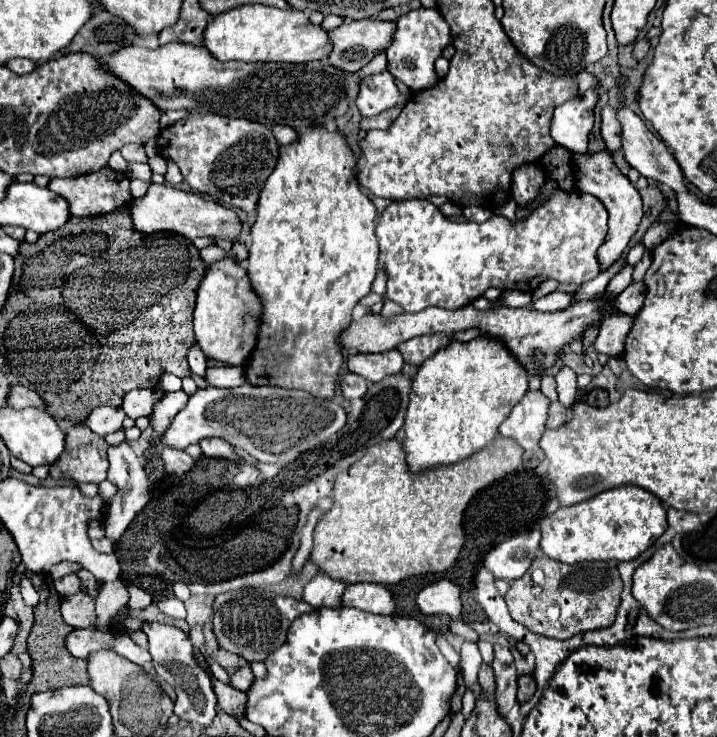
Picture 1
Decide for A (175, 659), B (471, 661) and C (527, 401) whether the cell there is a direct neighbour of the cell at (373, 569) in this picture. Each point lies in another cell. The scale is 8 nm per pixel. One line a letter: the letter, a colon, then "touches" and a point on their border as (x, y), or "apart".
A: apart
B: apart
C: touches (513, 440)

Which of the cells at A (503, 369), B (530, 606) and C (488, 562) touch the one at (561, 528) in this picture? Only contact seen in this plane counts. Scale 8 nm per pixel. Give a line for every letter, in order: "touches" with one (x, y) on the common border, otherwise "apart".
A: apart
B: touches (573, 563)
C: touches (540, 535)

